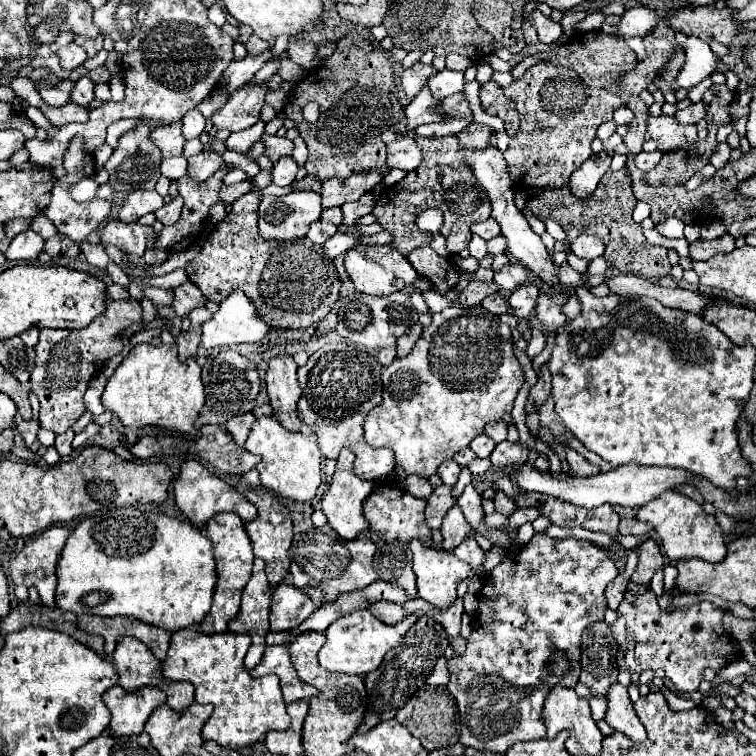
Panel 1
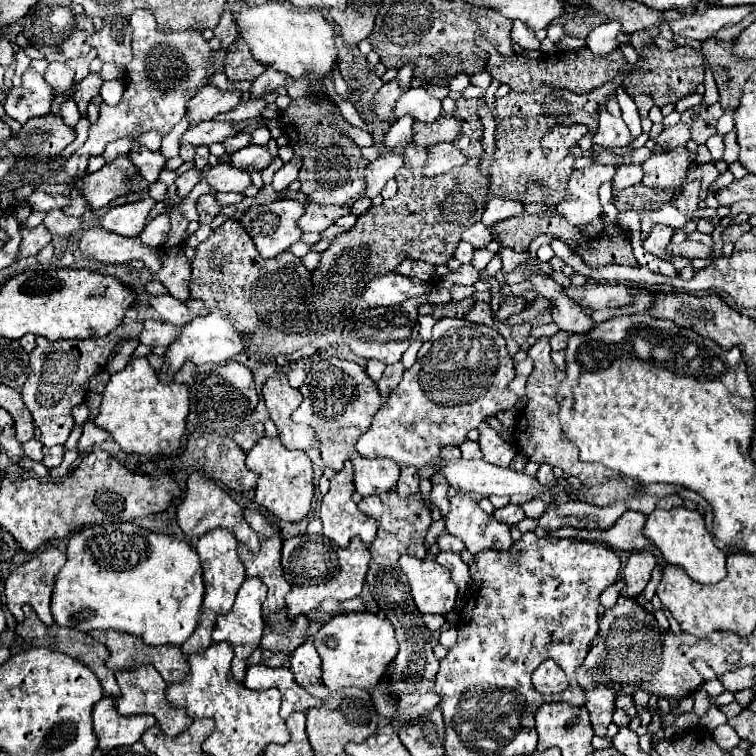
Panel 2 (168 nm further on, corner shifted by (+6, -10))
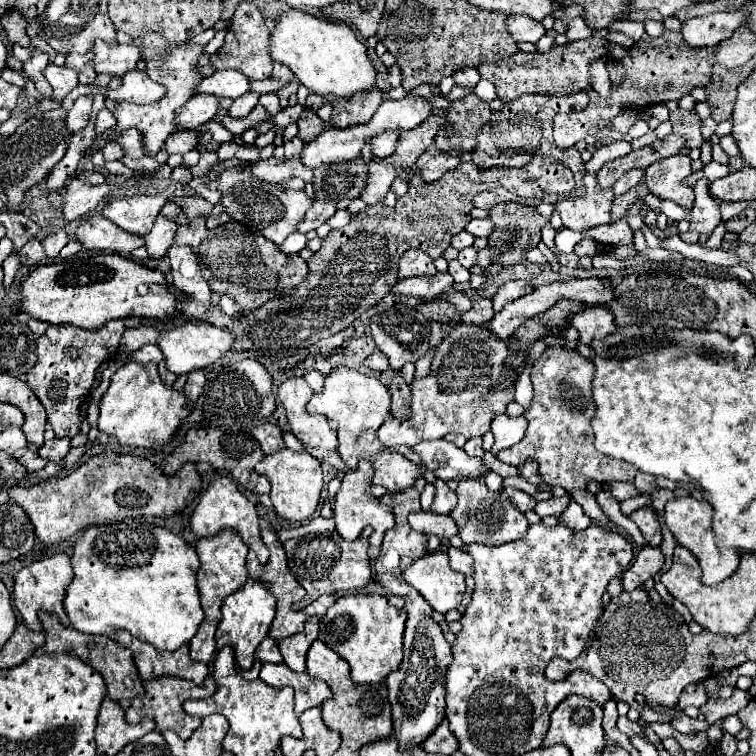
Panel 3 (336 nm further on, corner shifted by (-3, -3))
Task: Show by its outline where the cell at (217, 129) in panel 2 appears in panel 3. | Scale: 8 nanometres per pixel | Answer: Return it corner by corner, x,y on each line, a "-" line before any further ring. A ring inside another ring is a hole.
177,131
177,133
173,133
171,137
167,137
167,141
165,141
165,151
169,153
169,155
173,155
173,153
187,153
187,151
191,151
193,147
197,145
197,135
195,135
195,131

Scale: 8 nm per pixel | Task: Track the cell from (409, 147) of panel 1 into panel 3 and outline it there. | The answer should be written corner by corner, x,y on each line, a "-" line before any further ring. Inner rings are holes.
371,161
361,199
367,205
375,205
375,203
383,201
391,183
395,181
395,177
397,177
397,169
389,161

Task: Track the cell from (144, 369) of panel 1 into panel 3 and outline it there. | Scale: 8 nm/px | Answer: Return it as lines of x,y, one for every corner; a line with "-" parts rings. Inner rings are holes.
129,361
113,373
111,385
99,403
99,431
117,437
123,447
159,449
173,439
181,419
189,413
185,393
167,387
161,381
155,363
141,365

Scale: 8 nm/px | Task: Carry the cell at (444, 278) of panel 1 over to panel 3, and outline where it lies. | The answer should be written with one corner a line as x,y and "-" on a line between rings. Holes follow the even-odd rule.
409,249
403,253
403,257
399,259
399,271
397,277
407,279
407,277
417,277
417,275
435,275
437,269
433,265
433,259
419,251
419,249

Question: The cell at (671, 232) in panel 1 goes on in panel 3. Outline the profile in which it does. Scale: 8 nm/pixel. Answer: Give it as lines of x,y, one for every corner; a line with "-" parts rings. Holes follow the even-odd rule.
701,179
693,187
695,200
691,209
691,231
699,233
699,243
705,243
721,223
719,203
709,195
709,184
709,181

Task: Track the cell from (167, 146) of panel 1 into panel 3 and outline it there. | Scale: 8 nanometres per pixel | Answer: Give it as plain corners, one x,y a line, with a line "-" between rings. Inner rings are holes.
127,129
123,133
119,133
117,137
117,143
123,147
123,153
127,157
133,157
133,159
139,159
143,157
143,149
141,149
141,133
137,129

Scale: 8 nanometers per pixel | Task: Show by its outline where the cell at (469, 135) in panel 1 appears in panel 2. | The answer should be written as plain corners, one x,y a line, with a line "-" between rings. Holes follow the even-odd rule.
450,142
446,144
436,144
428,148
430,152
430,160
424,166
426,176
434,176
434,174
444,174
456,166
462,166
468,162
468,158

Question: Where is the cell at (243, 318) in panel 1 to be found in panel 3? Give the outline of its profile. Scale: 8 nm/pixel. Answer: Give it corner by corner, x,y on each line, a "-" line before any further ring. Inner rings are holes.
185,323
185,325
179,325
179,327
173,327
169,331
161,331
161,337
157,341
163,357
165,357
165,363
167,363
167,369
175,375
187,375
195,369
205,369
209,367
211,363
215,363
217,359
221,359
225,355
225,351
231,349
233,345
233,335
211,325
211,323

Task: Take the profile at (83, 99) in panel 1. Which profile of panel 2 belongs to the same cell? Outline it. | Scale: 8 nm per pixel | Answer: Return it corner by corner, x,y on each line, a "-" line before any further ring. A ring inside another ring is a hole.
72,98
66,100
66,102
62,102
62,118
64,118
64,122
70,124
70,126
74,126
74,122
80,120
78,106
76,106
76,102
74,102

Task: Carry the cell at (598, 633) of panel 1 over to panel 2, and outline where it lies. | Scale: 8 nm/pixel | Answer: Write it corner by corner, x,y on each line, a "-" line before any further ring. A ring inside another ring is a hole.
596,684
592,690
584,690
586,702
584,706
590,712
590,722
596,732
596,736
606,736
606,728
612,722
614,712
614,692
602,684

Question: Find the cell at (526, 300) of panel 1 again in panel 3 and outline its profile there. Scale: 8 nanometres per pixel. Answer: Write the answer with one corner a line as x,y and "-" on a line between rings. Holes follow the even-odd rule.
507,281
507,283
503,283
499,287
499,291
495,293
495,297
493,297
493,311
495,313
501,311
501,307
505,303
509,303
513,299
519,299
519,297
523,297
531,291
533,291
533,287
527,281

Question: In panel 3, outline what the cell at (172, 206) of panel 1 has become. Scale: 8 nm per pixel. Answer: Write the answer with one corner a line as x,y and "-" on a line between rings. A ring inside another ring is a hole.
163,215
157,217
151,233
145,237
145,247
151,259
161,259
167,255
169,247
173,245
173,237
175,237
177,225
169,219
165,219

